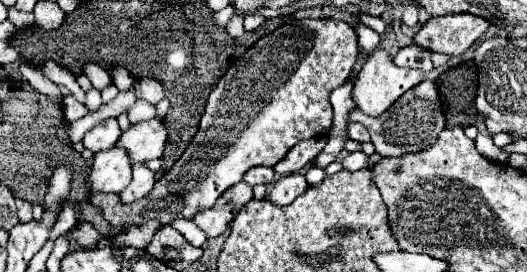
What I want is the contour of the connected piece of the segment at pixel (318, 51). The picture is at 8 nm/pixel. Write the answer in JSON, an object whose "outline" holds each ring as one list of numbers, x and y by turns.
{"outline":[[299,19,261,37,219,79,209,93,197,137,143,201,123,205,117,193,89,197,89,203,101,209,109,223,109,233,99,233,89,221,79,221,69,229,69,253,93,249,103,239,149,219,161,225,173,219,193,219,195,213,213,207,251,167,273,167,299,141,327,135,333,121,329,95,349,79,357,55,355,29,335,19]]}

